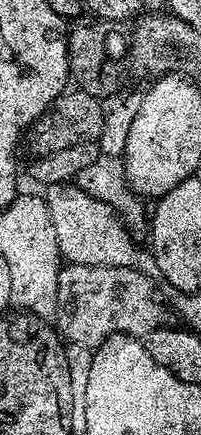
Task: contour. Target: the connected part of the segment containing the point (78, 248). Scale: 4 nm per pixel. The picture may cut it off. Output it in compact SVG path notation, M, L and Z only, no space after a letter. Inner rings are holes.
M52 183L44 191L44 198L49 207L50 219L56 232L56 241L60 256L68 263L88 264L95 267L140 267L144 264L144 255L139 251L139 244L123 225L123 220L108 205L76 186L74 183Z

